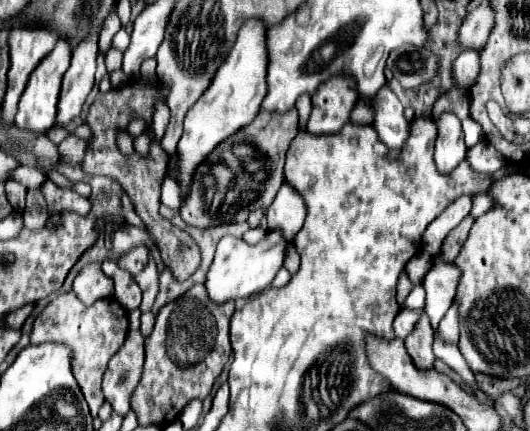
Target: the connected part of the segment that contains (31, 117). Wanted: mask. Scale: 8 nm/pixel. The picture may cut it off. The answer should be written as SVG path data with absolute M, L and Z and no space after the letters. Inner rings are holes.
M60 38L56 48L36 66L36 70L30 74L30 80L26 84L26 90L20 98L18 104L18 114L16 114L16 126L22 130L30 130L34 134L44 134L56 124L56 114L58 114L58 96L60 96L60 86L62 86L62 76L70 66L72 50L68 44L68 38Z

